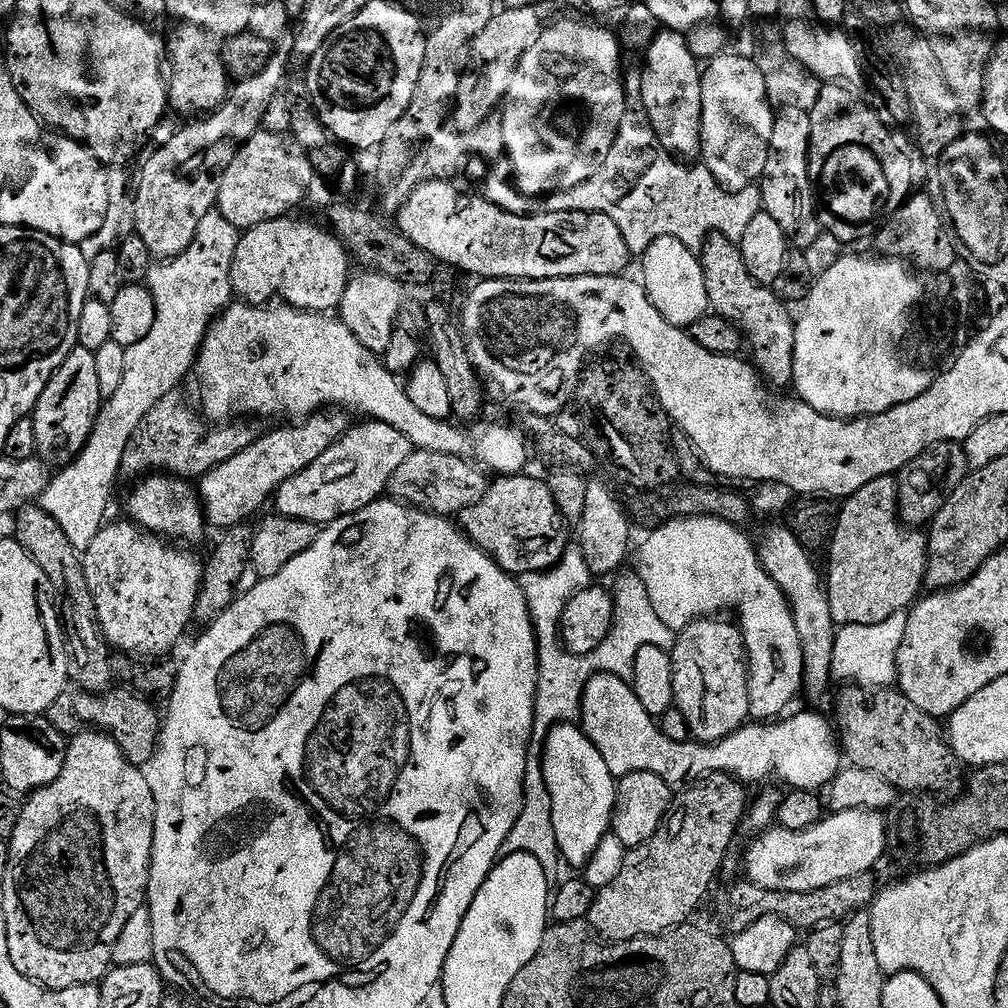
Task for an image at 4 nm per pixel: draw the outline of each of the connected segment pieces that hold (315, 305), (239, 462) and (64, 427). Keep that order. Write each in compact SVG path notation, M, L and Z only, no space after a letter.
M296 218L262 222L262 226L247 229L238 242L238 250L232 263L232 291L245 304L267 305L280 301L291 308L301 308L303 312L327 313L339 309L344 291L348 286L350 255L347 248L331 231L315 228L312 224L299 224Z
M328 410L323 414L313 414L303 422L292 422L289 428L280 428L277 432L261 435L242 454L234 454L214 470L201 476L198 481L200 504L204 507L204 518L217 530L233 528L239 524L248 524L251 516L275 497L279 488L290 478L302 474L330 446L337 444L350 427L349 413L344 410Z
M77 346L66 358L66 362L58 366L32 410L30 419L34 422L34 434L38 434L36 450L39 459L49 466L72 463L86 446L100 416L101 407L96 354Z

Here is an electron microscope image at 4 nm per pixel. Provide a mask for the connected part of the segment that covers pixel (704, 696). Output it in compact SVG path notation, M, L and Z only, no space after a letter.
M701 618L679 629L671 650L674 670L674 707L686 718L693 741L716 744L722 738L743 728L750 716L748 693L748 661L744 650L744 635L735 623L723 624L720 618Z

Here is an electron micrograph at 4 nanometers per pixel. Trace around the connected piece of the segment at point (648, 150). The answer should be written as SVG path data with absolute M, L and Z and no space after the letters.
M639 67L632 68L623 73L624 78L624 113L622 114L622 122L618 126L618 134L614 138L614 146L610 146L610 154L606 154L606 162L602 162L602 166L598 171L592 175L586 182L582 182L578 186L573 188L567 188L564 192L554 192L545 195L543 199L533 198L530 196L524 196L520 193L519 188L508 184L504 181L504 176L500 172L496 172L492 176L492 181L488 184L486 189L486 195L492 203L497 204L499 208L505 208L507 212L518 212L521 214L539 214L541 212L593 212L594 214L606 214L606 218L614 218L614 222L618 224L618 230L622 230L622 238L626 240L626 246L634 254L644 253L652 243L658 238L678 238L678 242L682 242L682 246L686 246L691 252L700 253L704 249L704 243L706 238L711 236L714 232L720 232L726 238L739 242L742 238L742 234L746 234L746 226L750 226L751 220L753 220L758 213L762 210L760 203L760 189L753 186L746 188L738 193L723 191L720 184L711 176L710 170L703 166L697 166L697 168L687 168L687 163L681 162L677 157L672 156L667 152L658 142L658 138L654 134L654 126L650 126L650 118L646 114L646 106L642 102L642 78L644 77L643 71Z

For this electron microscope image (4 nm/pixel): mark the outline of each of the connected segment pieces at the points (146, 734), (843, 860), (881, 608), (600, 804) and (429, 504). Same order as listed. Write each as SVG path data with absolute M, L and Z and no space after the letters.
M69 686L62 694L58 694L54 706L50 706L46 715L49 722L65 734L75 733L81 726L91 726L108 733L116 739L122 754L131 764L147 766L156 757L156 748L160 745L162 716L161 713L156 713L155 707L157 705L151 699L141 696L139 692L133 692L127 686L116 686L99 694Z
M868 808L832 812L801 832L773 826L757 836L760 837L749 846L748 853L744 856L744 868L748 871L747 879L763 888L765 892L822 890L822 886L830 886L846 878L863 876L871 873L873 871L871 868L886 856L888 847L888 825L885 817L880 812L871 812Z
M896 476L874 478L874 482L866 482L862 490L847 497L839 505L836 529L826 549L828 555L826 589L830 614L833 615L837 625L870 626L878 622L886 622L886 618L911 609L921 595L920 588L925 587L928 538L923 531L907 527L902 523L900 509L896 506L896 481Z
M575 723L557 724L550 730L544 743L542 770L546 778L546 790L550 790L550 802L554 810L554 834L558 838L563 863L576 870L590 862L598 842L609 835L612 827L612 811L616 808L617 777L610 774L602 754L590 742L583 727Z
M414 450L410 458L406 458L406 462L402 462L402 466L394 472L394 478L390 478L388 492L395 499L411 504L413 508L452 518L481 500L489 483L489 477L465 457Z

